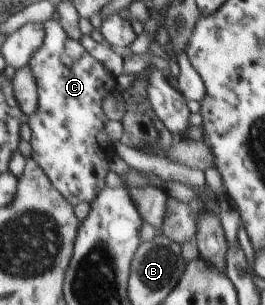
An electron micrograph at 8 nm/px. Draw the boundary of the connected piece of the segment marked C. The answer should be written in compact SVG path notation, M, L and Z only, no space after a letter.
M54 19L41 27L43 45L32 55L29 62L33 79L37 86L39 105L37 111L30 116L28 122L32 130L33 161L44 171L52 186L68 201L72 207L90 204L105 189L114 143L104 131L104 123L108 118L101 108L102 100L116 86L116 77L110 74L99 61L90 55L78 40L72 40Z

